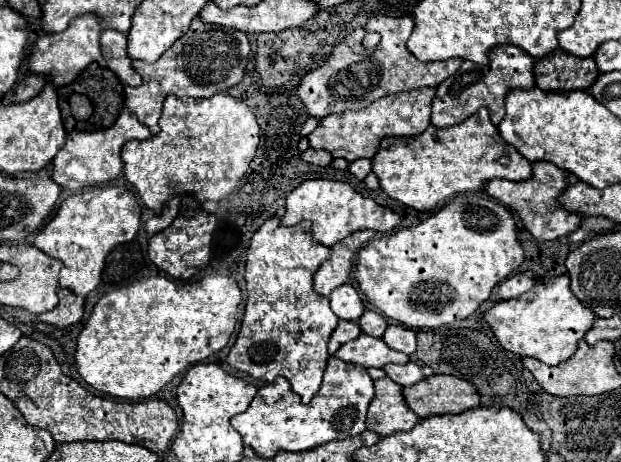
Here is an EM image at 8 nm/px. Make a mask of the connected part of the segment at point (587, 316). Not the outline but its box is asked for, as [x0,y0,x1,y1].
[484,274,596,366]

